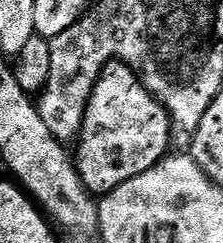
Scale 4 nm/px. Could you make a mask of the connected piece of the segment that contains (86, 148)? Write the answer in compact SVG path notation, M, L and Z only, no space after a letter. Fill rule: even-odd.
M113 61L113 67L119 67L119 79L131 79L129 81L129 101L131 101L131 109L87 109L85 111L83 130L77 138L77 146L79 145L77 165L83 186L92 195L109 194L117 187L121 187L121 183L125 183L129 179L133 179L137 175L141 175L145 171L152 169L155 165L158 165L164 157L168 156L170 149L167 148L171 145L171 133L173 134L171 114L167 112L167 108L147 89L139 74L123 61ZM143 97L147 97L155 107L160 108L141 109L141 103L143 103L141 99ZM133 99L139 101L139 109L133 109Z

